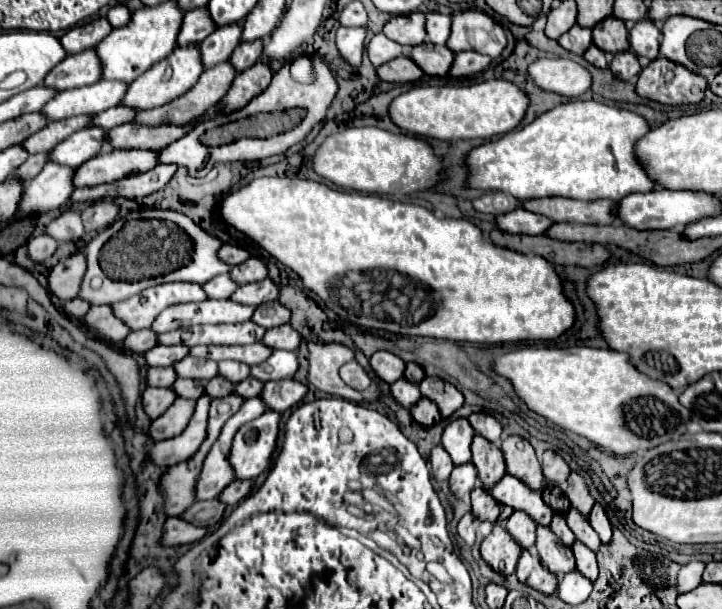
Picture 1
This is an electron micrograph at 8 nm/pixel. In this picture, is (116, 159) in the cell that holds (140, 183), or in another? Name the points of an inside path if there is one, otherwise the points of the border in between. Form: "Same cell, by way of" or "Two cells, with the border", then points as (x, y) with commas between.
Two cells, with the border (74, 188), (95, 187), (118, 182), (121, 178), (152, 170), (158, 163)

